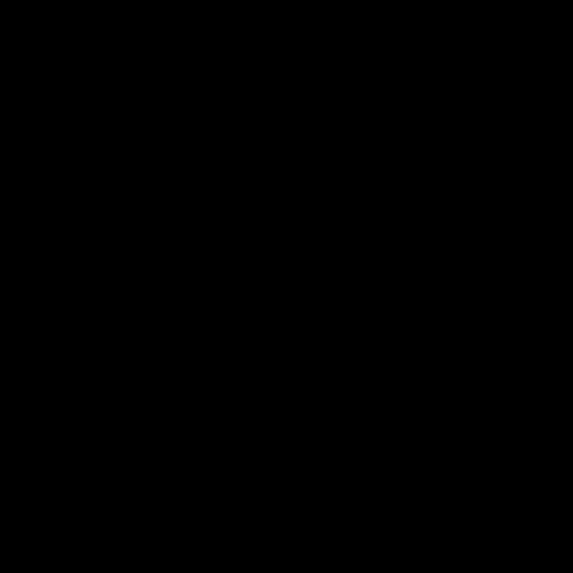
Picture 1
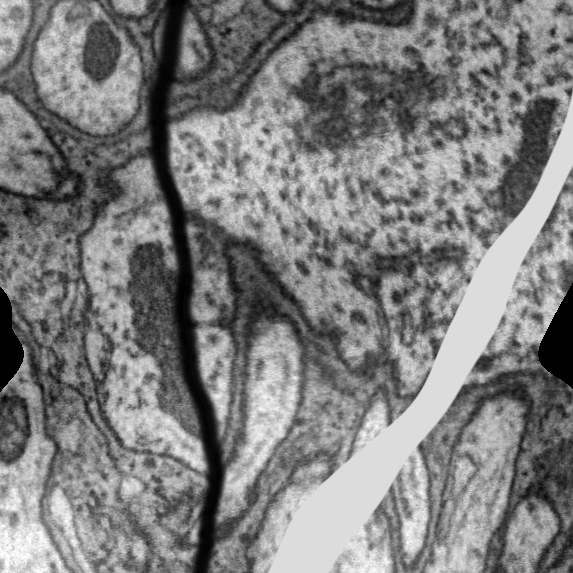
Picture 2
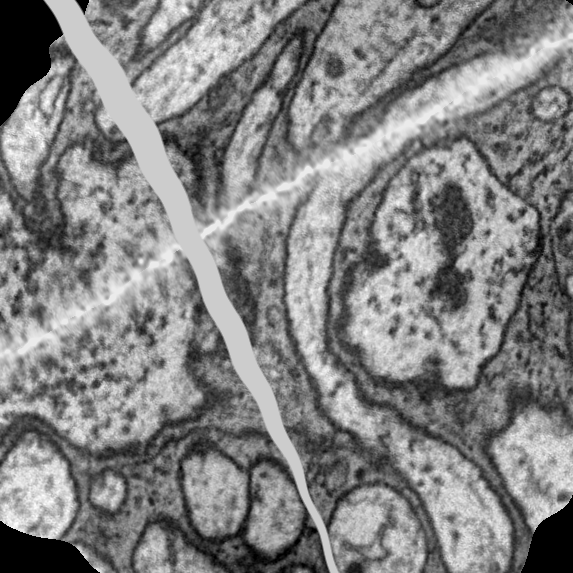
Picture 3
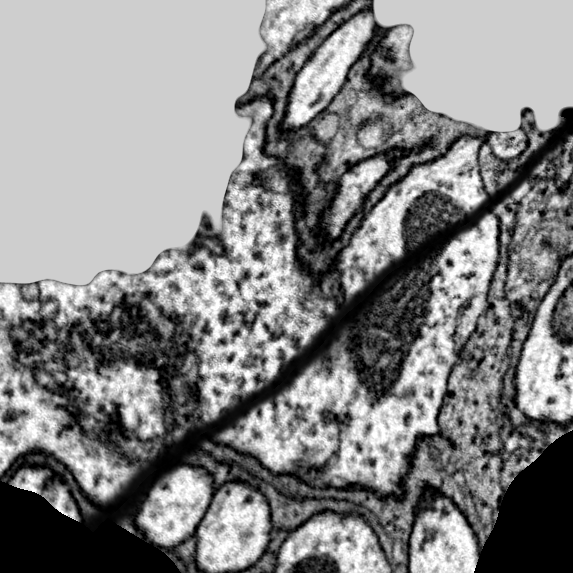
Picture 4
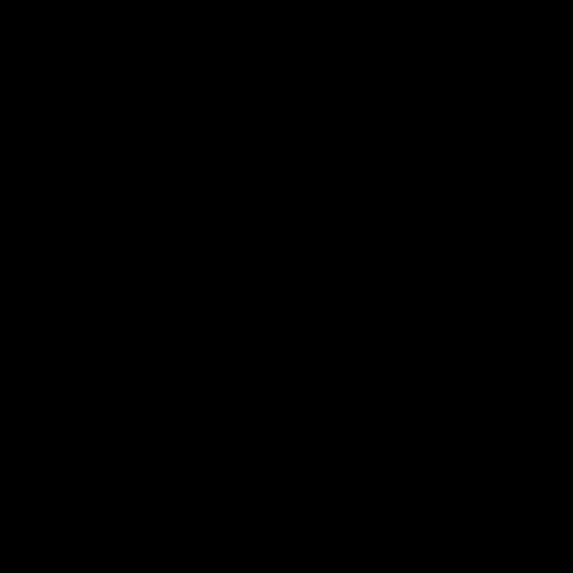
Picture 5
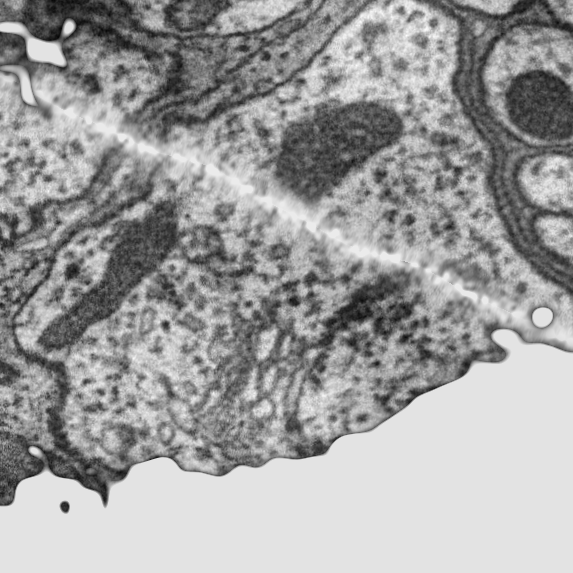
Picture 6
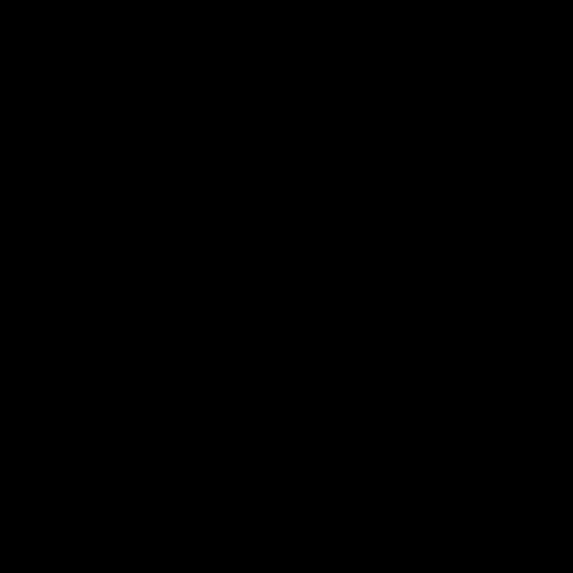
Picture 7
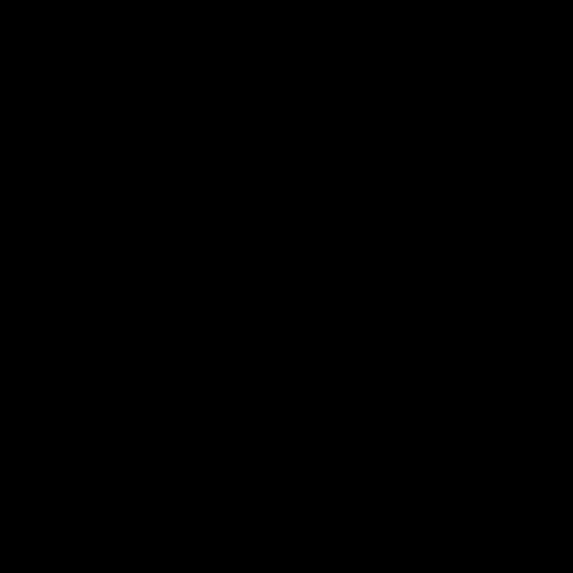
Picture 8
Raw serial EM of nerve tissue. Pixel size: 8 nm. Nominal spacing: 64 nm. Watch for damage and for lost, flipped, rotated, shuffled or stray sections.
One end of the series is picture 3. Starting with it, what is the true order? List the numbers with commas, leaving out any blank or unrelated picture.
3, 2, 4, 6

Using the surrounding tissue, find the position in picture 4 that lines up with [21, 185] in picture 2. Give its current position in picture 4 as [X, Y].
[449, 504]

